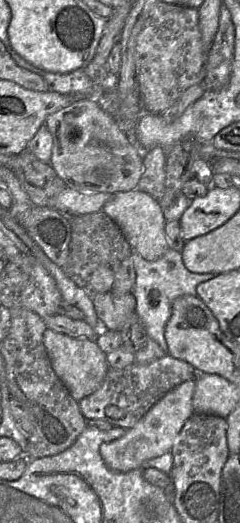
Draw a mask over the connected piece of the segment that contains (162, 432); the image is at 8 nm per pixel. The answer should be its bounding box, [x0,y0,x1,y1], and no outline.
[100,378,196,472]

